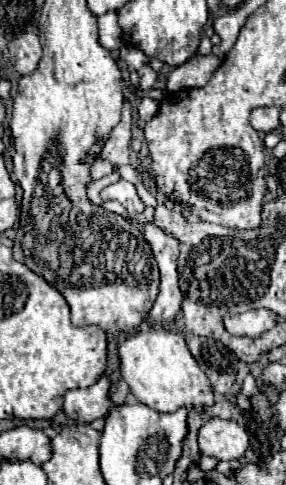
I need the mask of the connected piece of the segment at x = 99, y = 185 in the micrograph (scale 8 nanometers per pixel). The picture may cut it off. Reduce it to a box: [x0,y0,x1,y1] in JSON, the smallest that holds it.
[87,172,121,205]

